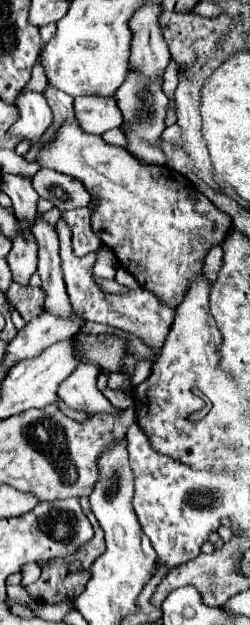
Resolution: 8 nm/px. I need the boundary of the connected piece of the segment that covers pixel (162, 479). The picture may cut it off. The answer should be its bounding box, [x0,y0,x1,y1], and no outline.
[126,424,230,576]

